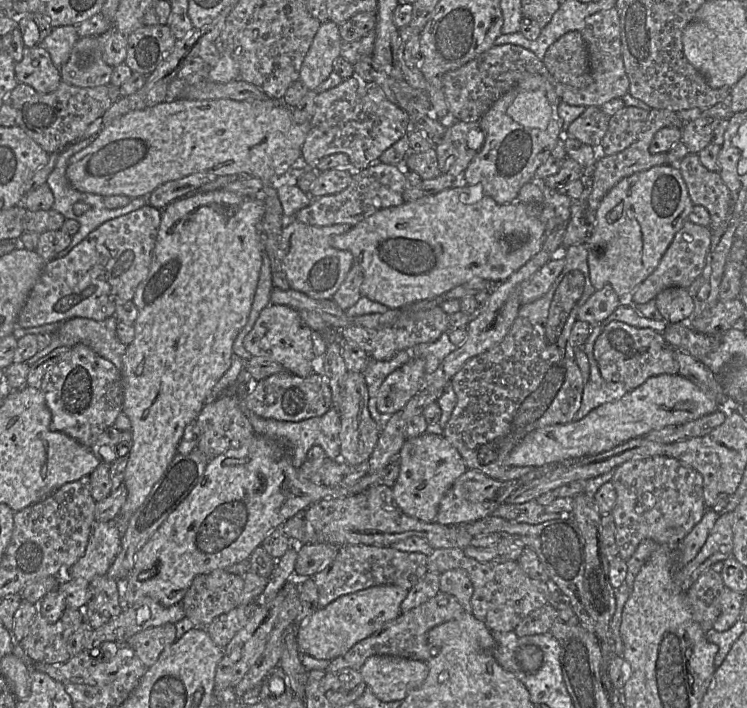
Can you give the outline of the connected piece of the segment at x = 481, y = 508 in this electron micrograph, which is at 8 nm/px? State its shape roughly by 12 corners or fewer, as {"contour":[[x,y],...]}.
{"contour":[[537,467],[495,480],[477,469],[459,476],[441,499],[443,525],[488,516],[518,488],[554,471]]}

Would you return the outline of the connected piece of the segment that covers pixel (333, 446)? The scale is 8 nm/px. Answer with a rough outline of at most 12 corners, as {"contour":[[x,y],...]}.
{"contour":[[331,407],[300,422],[241,409],[257,435],[279,442],[299,469],[315,445],[340,459],[341,419]]}

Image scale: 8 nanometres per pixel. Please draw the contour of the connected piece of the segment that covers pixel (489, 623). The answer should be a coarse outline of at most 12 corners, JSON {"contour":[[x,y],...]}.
{"contour":[[438,548],[428,571],[466,570],[471,613],[513,631],[549,603],[548,581],[517,561],[479,562]]}

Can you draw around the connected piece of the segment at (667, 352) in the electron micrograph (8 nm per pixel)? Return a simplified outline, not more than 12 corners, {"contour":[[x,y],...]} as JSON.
{"contour":[[604,326],[593,355],[602,378],[629,391],[679,372],[663,333]]}

